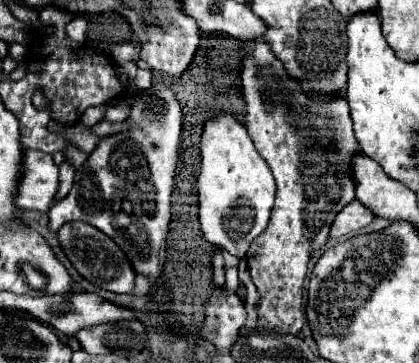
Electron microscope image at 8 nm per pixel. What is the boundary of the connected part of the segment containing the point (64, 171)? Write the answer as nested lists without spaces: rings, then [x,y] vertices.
[[[63,161],[61,167],[59,167],[59,193],[57,193],[57,199],[63,199],[69,193],[71,183],[73,183],[73,173],[75,173],[75,169],[71,167],[71,163]]]

